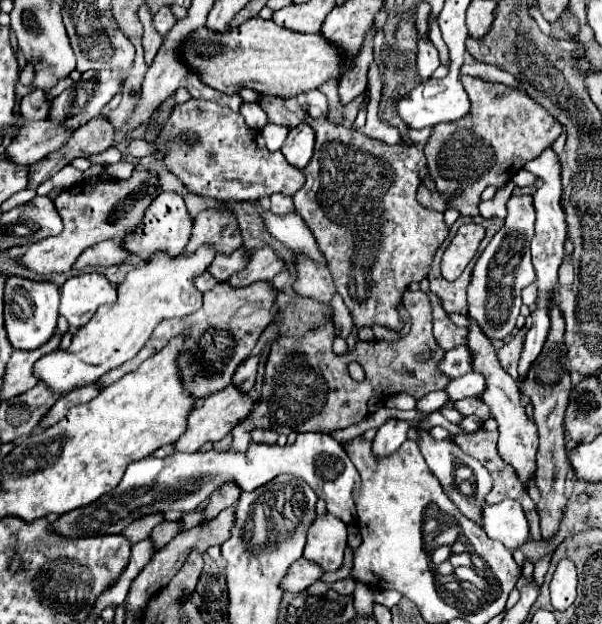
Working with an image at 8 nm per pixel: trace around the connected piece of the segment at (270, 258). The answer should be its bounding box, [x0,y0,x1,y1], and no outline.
[227,247,285,287]

